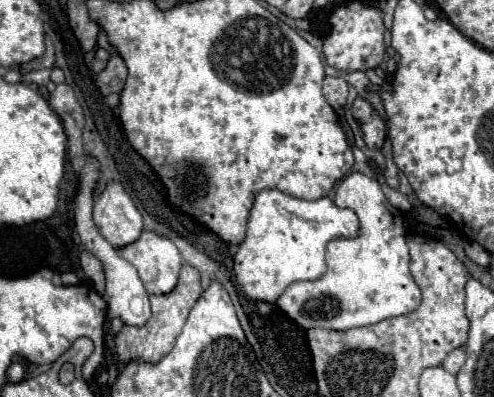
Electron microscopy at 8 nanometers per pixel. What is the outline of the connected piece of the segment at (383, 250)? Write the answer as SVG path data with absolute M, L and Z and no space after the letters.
M351 172L341 180L335 194L335 204L341 208L351 208L361 220L361 232L351 240L333 240L327 246L327 272L313 282L293 282L277 300L277 306L295 320L301 328L329 328L329 330L349 330L359 326L377 324L385 318L403 316L413 312L421 304L421 290L409 272L409 248L405 242L405 228L397 208L389 204L379 182L361 172Z

